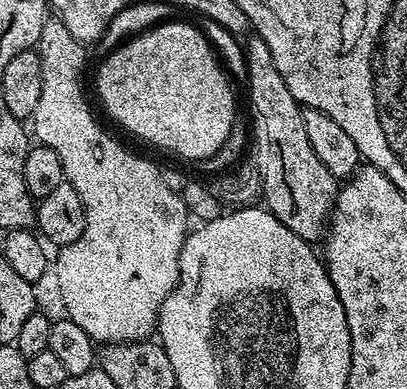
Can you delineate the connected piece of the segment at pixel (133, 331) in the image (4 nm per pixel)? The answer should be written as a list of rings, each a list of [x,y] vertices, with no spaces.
[[[47,19],[41,38],[35,46],[41,55],[43,92],[31,118],[31,133],[40,144],[51,147],[63,163],[65,181],[83,199],[85,226],[75,243],[62,245],[55,253],[57,293],[65,304],[64,316],[79,323],[95,343],[118,345],[124,341],[146,340],[157,328],[157,316],[163,299],[175,286],[181,272],[179,255],[191,229],[191,216],[182,201],[182,194],[161,178],[161,173],[145,157],[124,149],[109,133],[101,130],[89,110],[89,101],[81,90],[80,77],[85,73],[86,46],[63,23]]]

